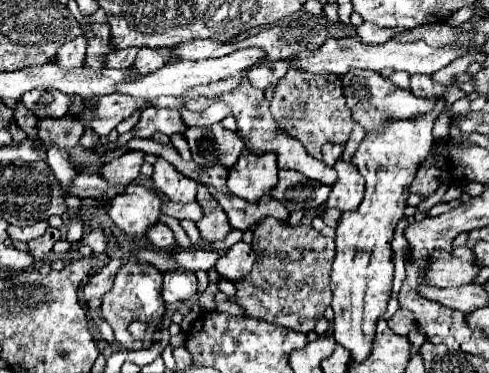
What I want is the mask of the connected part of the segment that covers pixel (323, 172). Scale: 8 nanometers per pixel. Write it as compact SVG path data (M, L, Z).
M240 82L238 90L232 90L232 94L220 94L220 98L200 96L198 100L188 100L188 102L186 102L186 108L188 108L190 112L204 112L204 110L206 110L208 106L212 106L214 102L224 102L224 104L230 106L232 116L236 118L236 124L238 124L236 132L240 134L240 138L244 138L246 146L248 146L250 150L256 150L256 154L274 152L274 154L278 156L278 168L280 168L280 170L298 170L298 172L302 172L306 178L314 178L314 180L318 180L318 182L322 182L322 184L334 184L334 182L336 182L336 170L334 170L334 168L324 166L324 162L312 158L312 156L304 150L304 146L302 146L298 140L290 138L288 134L284 134L284 132L276 126L276 122L274 122L274 118L272 118L272 114L270 114L270 110L268 110L268 100L266 100L266 96L264 96L262 90L256 90L254 86L248 86L248 82Z

